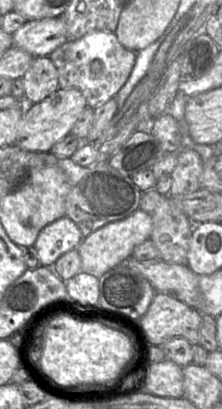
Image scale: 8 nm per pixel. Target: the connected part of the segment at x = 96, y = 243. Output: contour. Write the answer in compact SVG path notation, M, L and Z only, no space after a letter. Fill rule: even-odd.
M140 209L123 220L103 226L88 237L83 238L77 247L81 257L81 271L100 278L111 269L124 264L138 245L150 239L152 229L152 218Z

